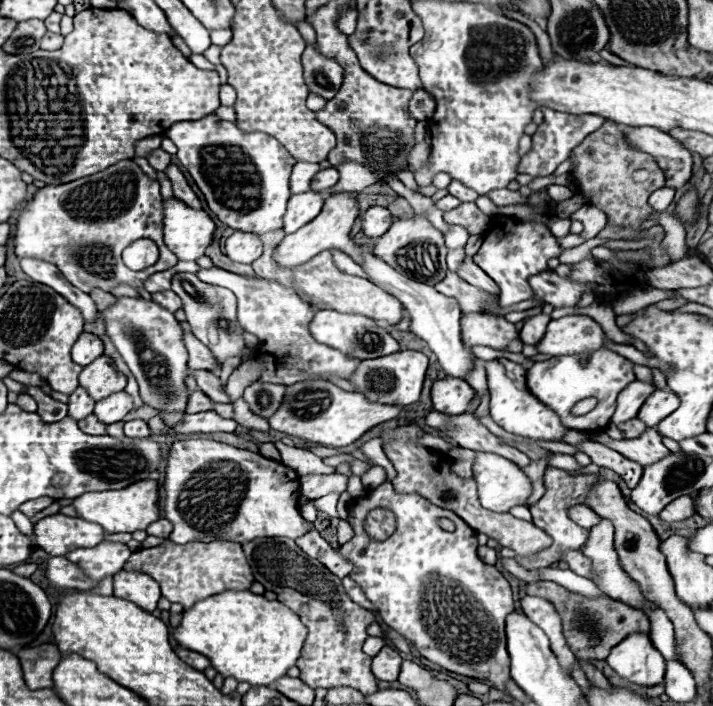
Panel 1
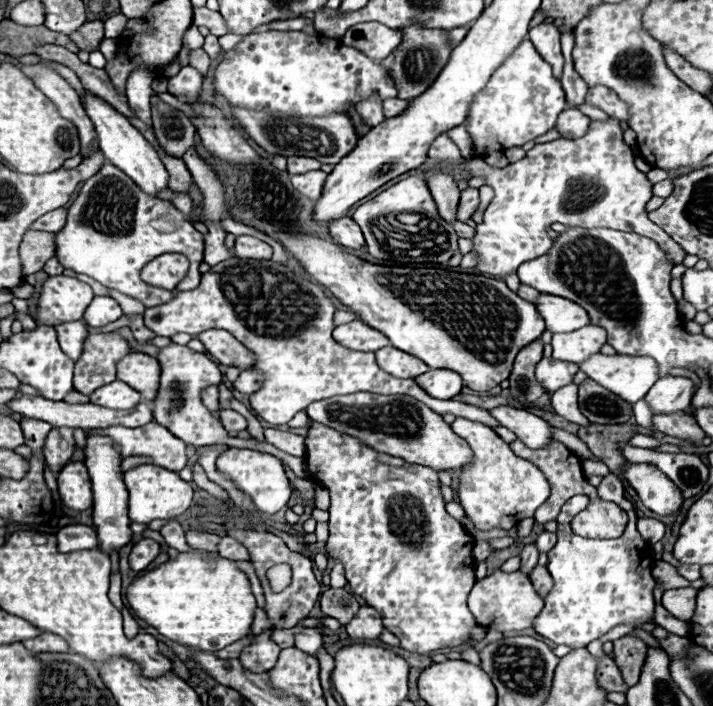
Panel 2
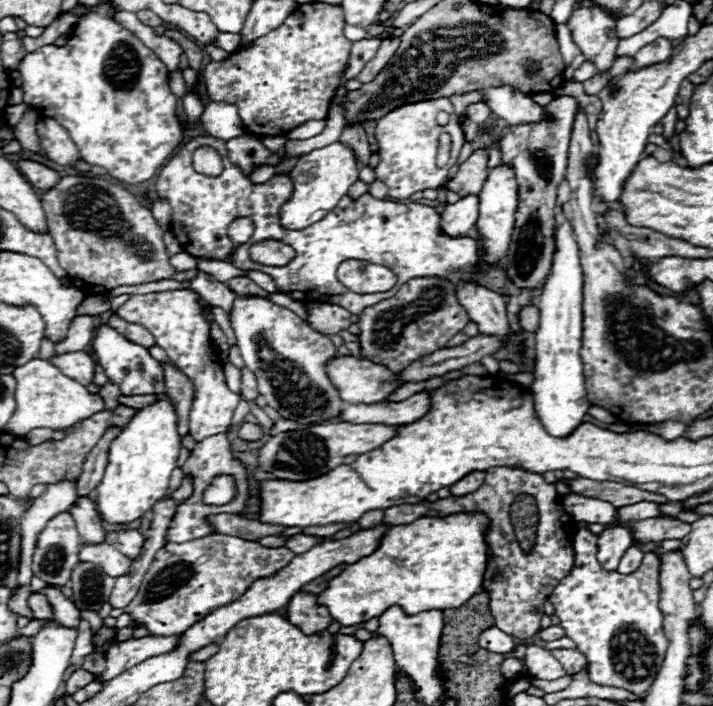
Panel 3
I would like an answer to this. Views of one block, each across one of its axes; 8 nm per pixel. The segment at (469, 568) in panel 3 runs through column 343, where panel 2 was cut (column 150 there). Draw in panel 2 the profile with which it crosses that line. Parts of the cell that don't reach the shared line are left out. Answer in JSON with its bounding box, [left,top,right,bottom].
[128,552,256,652]

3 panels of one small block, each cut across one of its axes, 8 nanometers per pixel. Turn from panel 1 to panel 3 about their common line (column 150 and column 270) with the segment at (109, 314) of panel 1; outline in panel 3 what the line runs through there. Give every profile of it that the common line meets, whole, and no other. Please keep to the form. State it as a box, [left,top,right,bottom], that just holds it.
[230,296,344,426]

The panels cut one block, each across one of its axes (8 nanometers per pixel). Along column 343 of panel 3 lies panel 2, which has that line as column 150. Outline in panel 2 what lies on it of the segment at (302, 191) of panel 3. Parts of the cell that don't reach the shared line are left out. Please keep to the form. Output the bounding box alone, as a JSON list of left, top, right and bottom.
[84,92,168,198]

